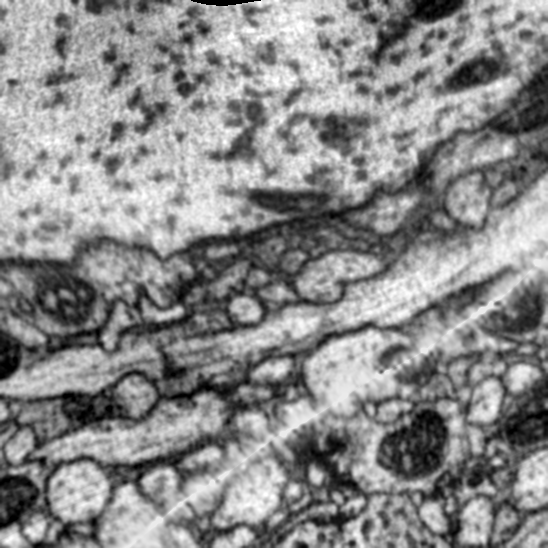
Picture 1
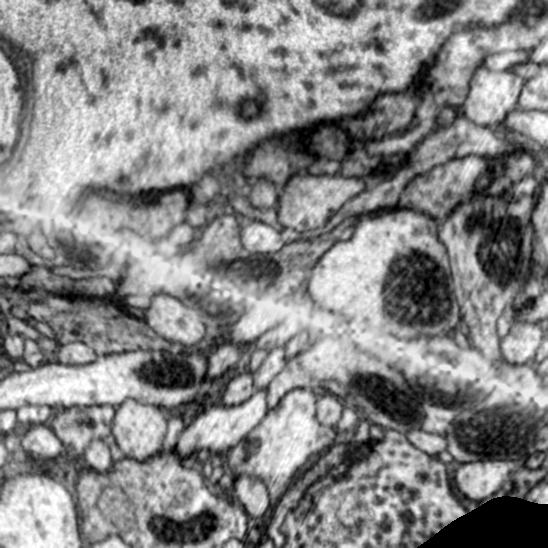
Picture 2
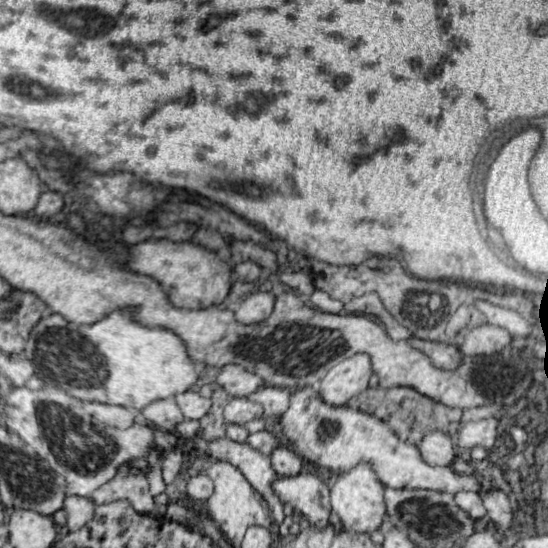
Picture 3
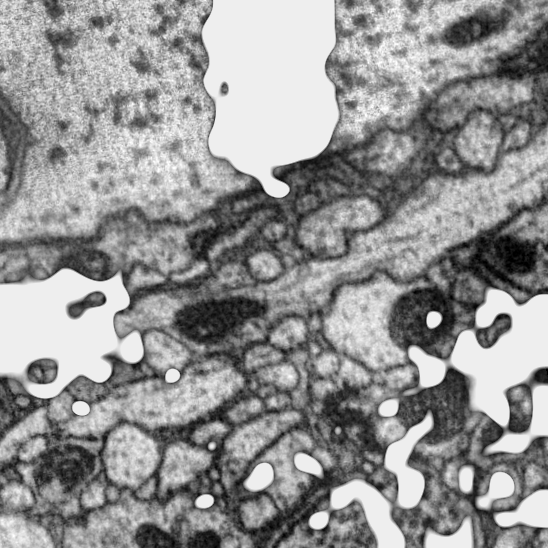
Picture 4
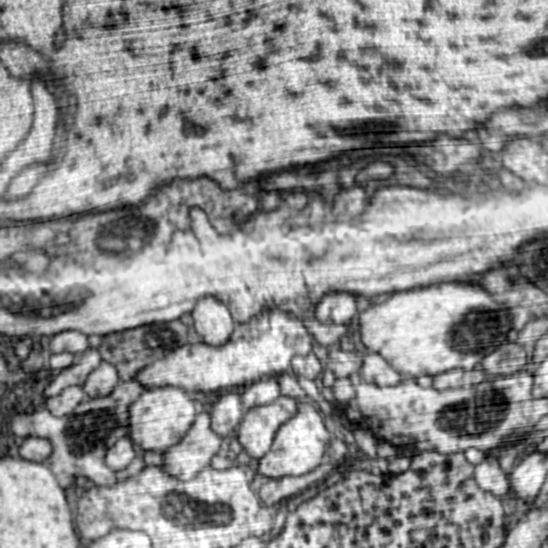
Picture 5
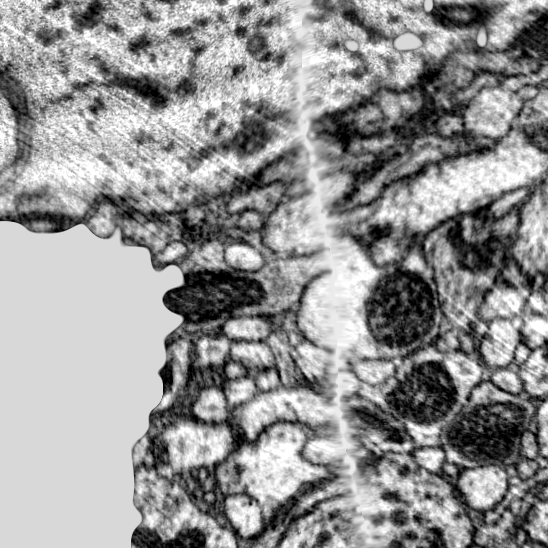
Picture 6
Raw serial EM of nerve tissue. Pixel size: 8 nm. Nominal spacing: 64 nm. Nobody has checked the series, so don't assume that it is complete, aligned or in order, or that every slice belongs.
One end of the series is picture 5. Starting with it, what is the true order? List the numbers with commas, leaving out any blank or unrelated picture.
5, 1, 4, 3, 6, 2

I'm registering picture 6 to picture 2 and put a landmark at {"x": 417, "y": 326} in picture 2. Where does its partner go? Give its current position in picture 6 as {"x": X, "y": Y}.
{"x": 404, "y": 346}

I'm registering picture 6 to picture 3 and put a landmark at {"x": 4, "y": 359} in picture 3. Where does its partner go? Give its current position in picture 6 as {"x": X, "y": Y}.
{"x": 462, "y": 321}

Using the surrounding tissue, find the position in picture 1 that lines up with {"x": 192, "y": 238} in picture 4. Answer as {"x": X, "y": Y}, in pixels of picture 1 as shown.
{"x": 167, "y": 278}

